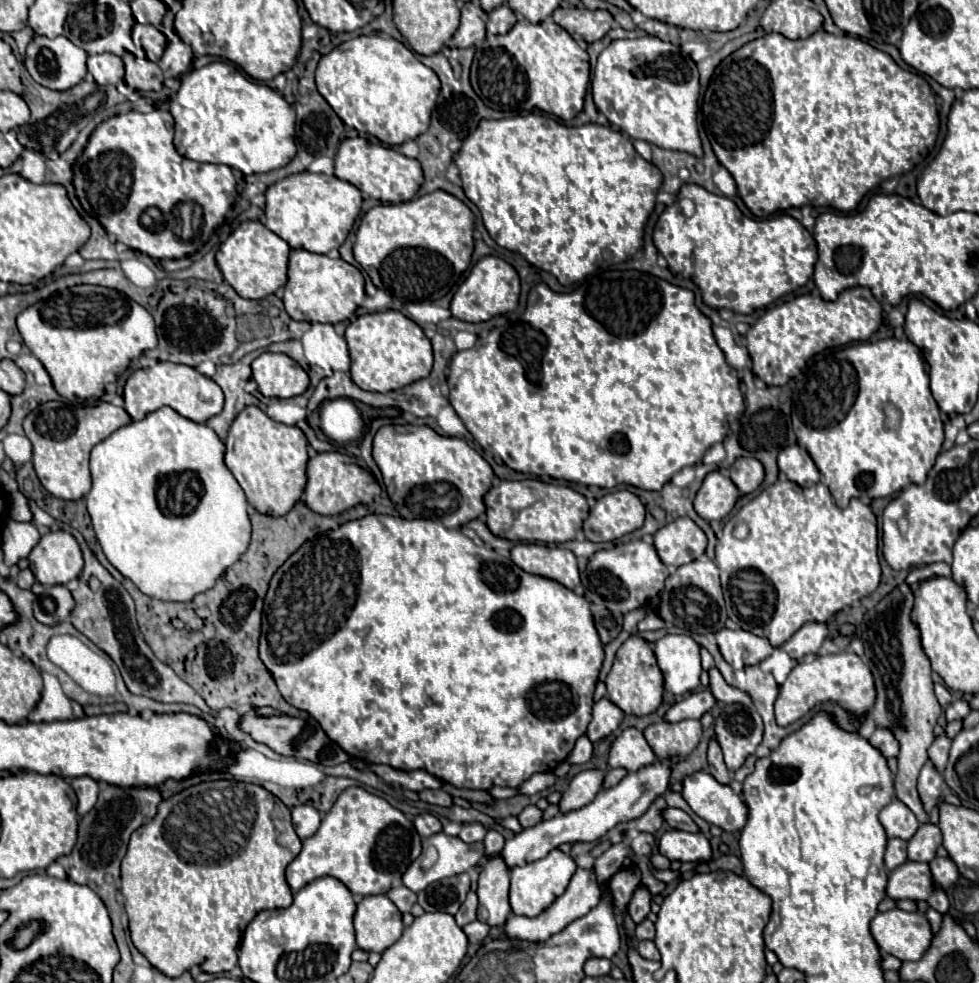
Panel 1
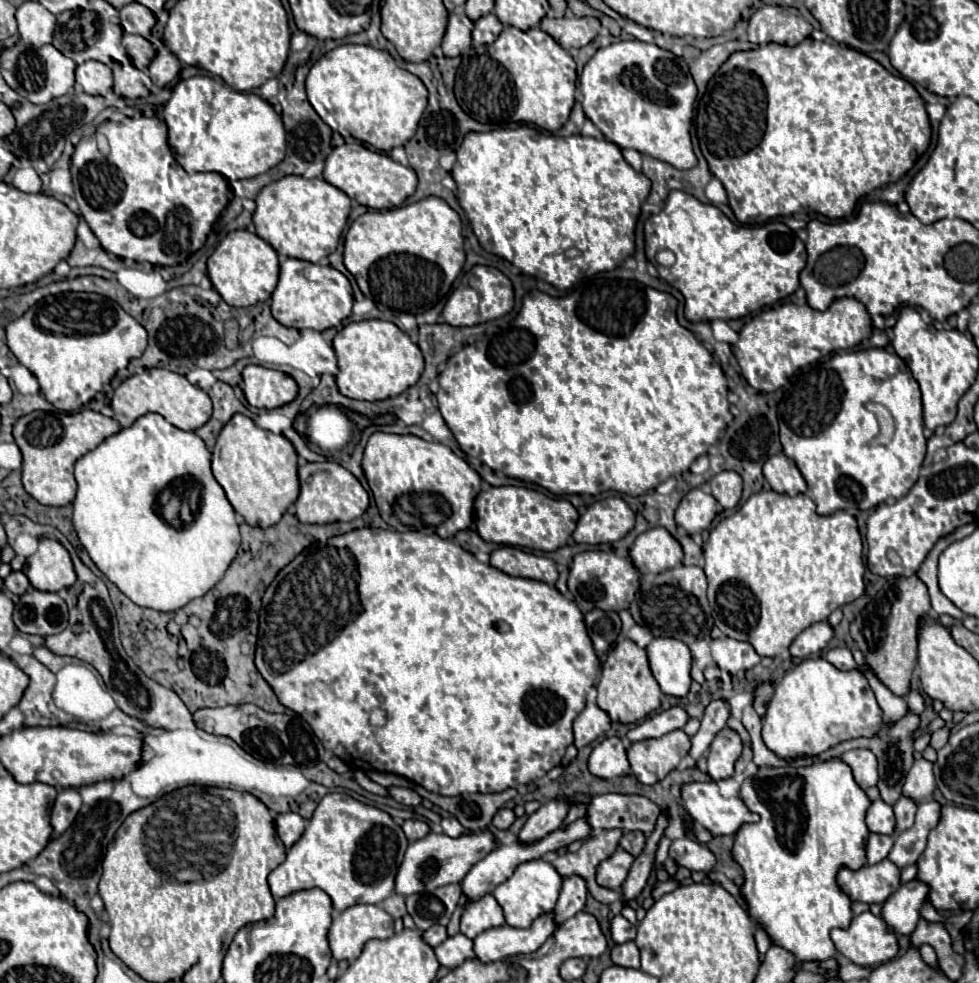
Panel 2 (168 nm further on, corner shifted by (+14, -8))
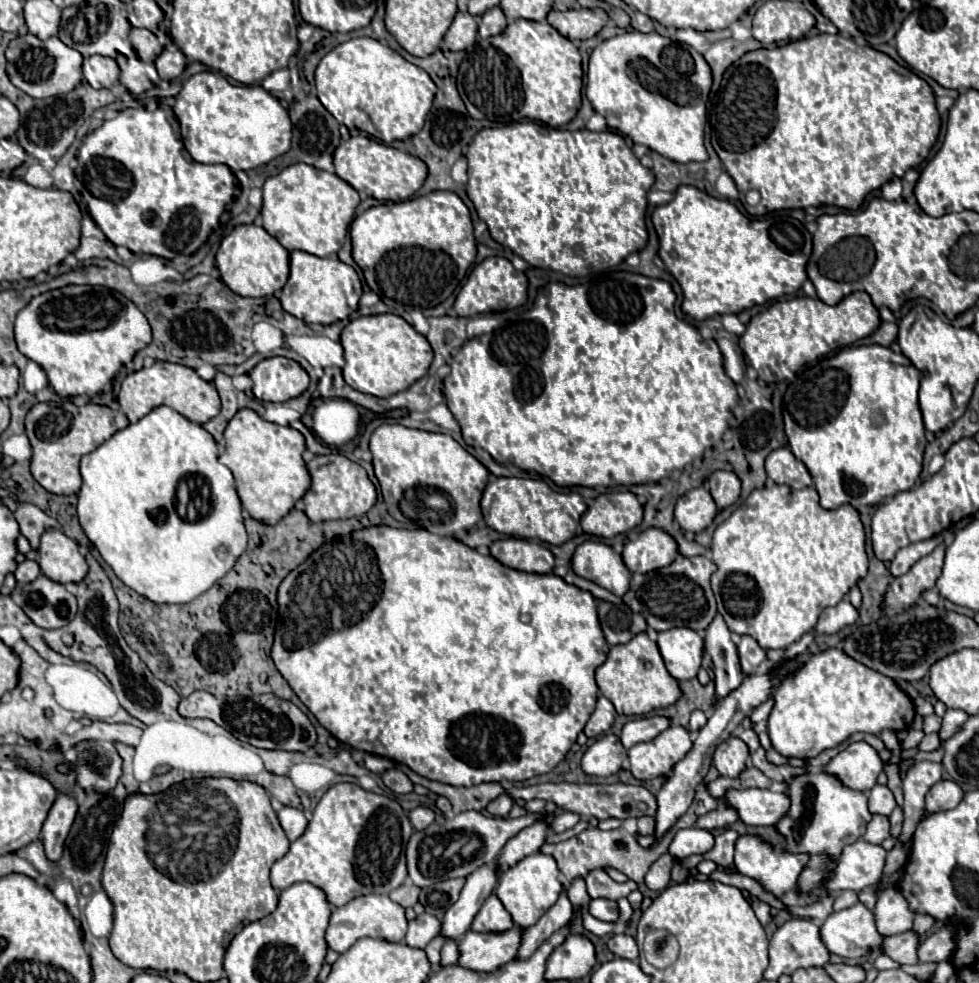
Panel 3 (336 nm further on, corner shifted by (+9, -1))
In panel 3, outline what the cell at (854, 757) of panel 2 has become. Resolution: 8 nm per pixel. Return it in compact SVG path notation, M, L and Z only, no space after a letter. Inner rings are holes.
M854 742L836 758L832 758L824 772L852 790L868 792L876 784L876 778L882 768L884 764L870 744Z

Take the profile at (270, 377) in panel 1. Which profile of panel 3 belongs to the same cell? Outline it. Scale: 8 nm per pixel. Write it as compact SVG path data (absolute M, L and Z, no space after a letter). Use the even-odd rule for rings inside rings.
M274 356L254 366L250 372L254 380L254 396L262 402L286 402L300 396L308 388L306 370L288 358Z

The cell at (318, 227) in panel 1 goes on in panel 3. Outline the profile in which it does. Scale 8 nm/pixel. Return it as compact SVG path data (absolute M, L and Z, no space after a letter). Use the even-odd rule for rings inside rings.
M302 162L284 168L276 176L270 176L264 182L262 192L264 230L290 252L304 250L320 258L328 258L342 248L348 227L355 217L356 206L360 204L358 192L342 178Z

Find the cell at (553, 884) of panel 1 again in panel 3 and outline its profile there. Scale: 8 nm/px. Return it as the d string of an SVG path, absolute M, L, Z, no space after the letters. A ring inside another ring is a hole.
M542 852L530 854L524 860L520 860L514 868L508 868L498 878L498 890L496 896L504 904L504 908L510 912L516 926L532 926L540 920L540 916L546 914L546 910L558 900L562 892L562 884L558 880L558 866L554 864L552 856L546 856Z

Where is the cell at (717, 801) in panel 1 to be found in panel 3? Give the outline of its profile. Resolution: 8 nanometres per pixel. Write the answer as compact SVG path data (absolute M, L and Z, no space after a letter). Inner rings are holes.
M730 790L726 794L726 806L736 808L740 820L750 826L770 826L778 824L790 808L790 798L786 792L772 790Z

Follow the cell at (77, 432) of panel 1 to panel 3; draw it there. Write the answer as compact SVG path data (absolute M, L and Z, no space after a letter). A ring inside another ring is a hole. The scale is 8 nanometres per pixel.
M70 400L66 402L42 402L30 408L26 414L26 434L32 444L32 476L52 494L76 494L82 486L80 476L80 458L96 450L112 434L126 428L130 422L124 412L112 410L108 406L84 404L76 406Z

